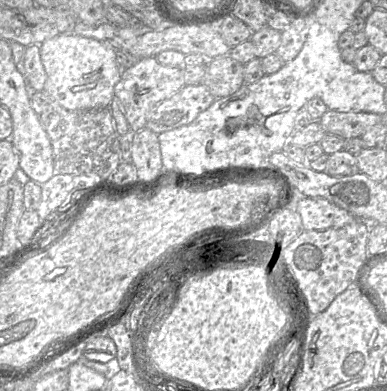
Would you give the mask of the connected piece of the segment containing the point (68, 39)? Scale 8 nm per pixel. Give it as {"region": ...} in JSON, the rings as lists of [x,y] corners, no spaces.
{"region":[[[65,32],[40,44],[40,57],[46,73],[44,89],[59,105],[67,110],[108,108],[114,87],[122,71],[117,64],[115,49],[96,39]]]}

